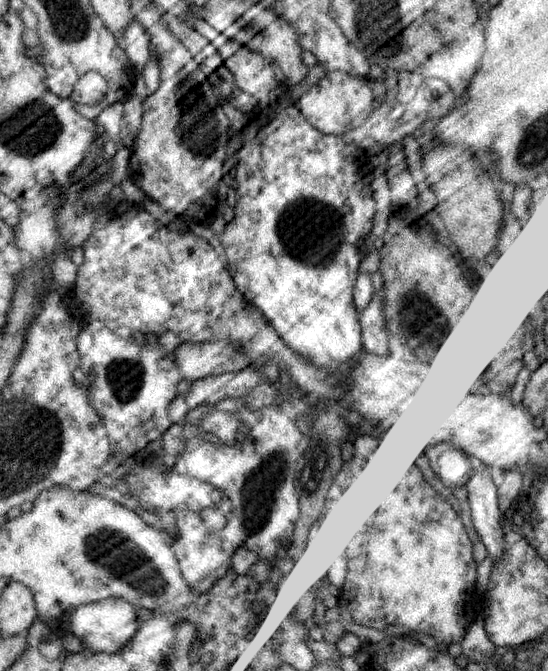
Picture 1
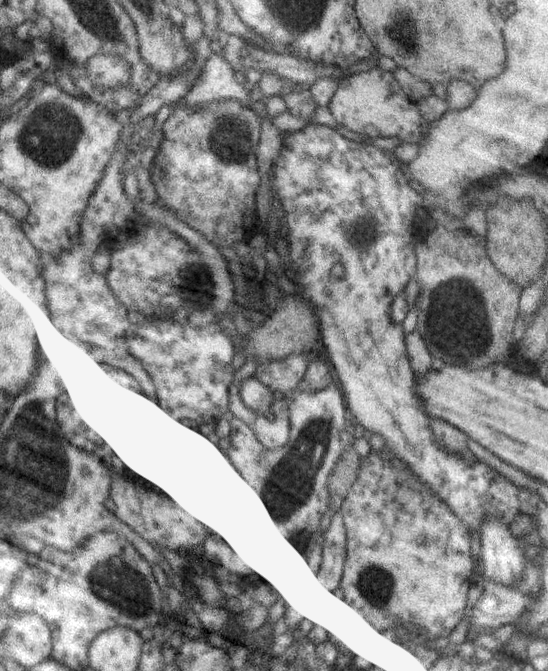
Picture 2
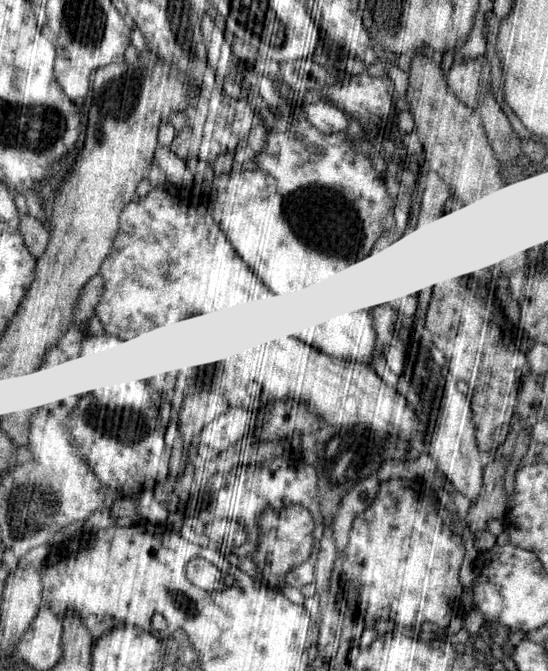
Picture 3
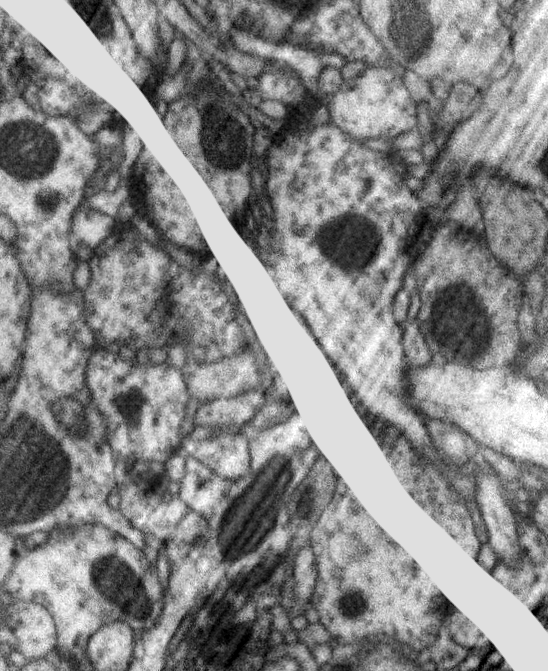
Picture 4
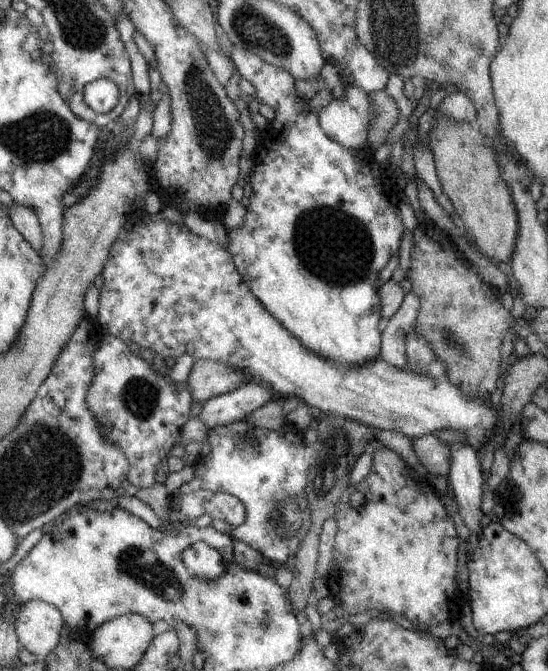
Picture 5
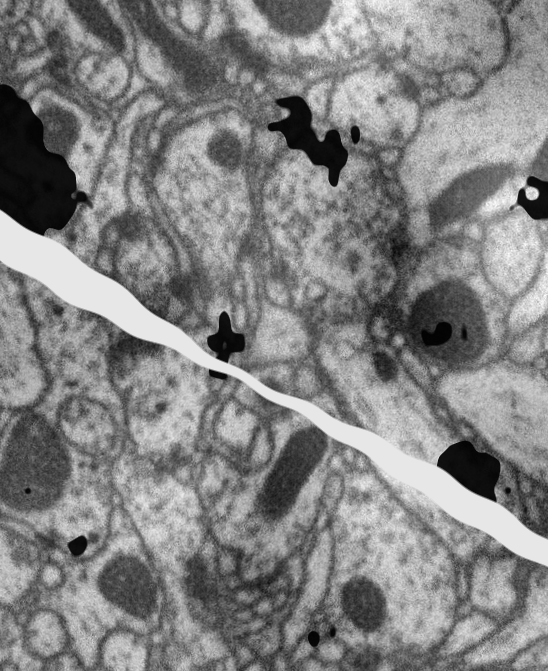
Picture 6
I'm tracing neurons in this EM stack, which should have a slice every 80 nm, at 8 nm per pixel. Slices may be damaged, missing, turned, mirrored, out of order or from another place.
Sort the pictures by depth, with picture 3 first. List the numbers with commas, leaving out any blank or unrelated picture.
3, 5, 1, 4, 2, 6

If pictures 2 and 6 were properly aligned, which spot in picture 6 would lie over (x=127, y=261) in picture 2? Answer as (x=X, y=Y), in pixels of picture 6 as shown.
(x=129, y=254)

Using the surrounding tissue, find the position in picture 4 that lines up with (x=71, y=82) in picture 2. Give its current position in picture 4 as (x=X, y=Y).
(x=42, y=105)

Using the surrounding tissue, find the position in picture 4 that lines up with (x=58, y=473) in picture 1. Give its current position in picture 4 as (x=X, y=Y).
(x=67, y=504)

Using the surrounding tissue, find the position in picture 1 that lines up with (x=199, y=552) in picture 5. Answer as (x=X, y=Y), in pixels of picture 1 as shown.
(x=189, y=545)

